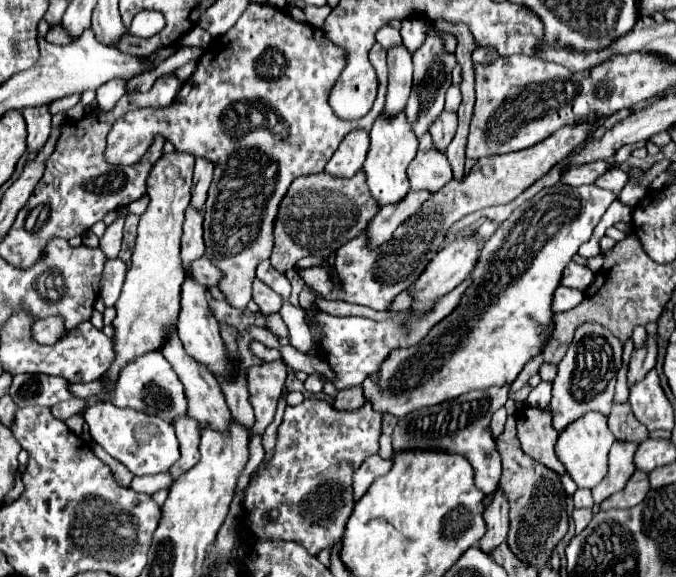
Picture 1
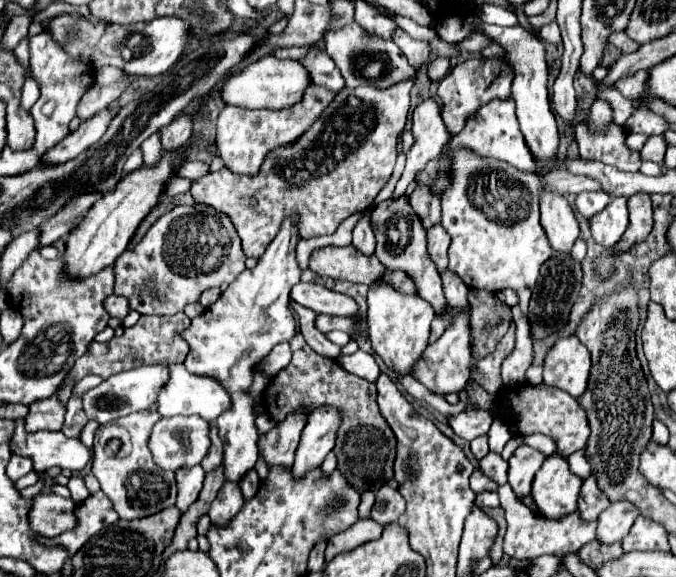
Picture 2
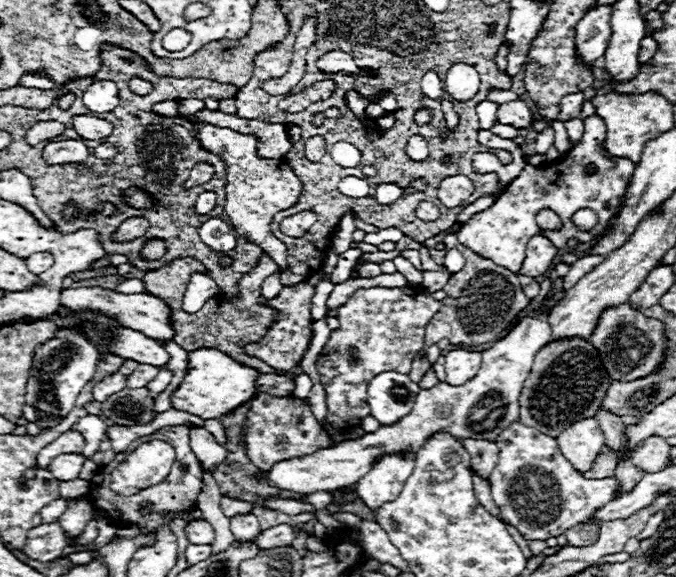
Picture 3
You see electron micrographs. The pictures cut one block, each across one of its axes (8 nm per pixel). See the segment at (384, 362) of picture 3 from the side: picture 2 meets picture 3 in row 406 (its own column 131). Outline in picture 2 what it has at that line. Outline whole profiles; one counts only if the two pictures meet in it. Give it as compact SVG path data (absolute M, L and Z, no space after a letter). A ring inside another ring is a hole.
M178 312L174 316L140 316L140 320L132 328L124 328L122 338L114 336L106 344L90 342L88 352L74 364L70 370L68 378L80 380L86 374L98 374L102 378L110 378L112 374L138 368L142 364L174 364L174 362L184 362L188 354L188 344L182 338L182 332L190 326L190 318L184 312Z

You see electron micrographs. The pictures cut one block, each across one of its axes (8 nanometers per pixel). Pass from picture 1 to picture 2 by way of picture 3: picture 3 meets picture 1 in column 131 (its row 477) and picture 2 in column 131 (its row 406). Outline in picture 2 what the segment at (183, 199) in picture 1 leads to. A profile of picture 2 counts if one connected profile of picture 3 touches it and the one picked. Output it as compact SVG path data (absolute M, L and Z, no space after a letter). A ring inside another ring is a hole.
M134 412L98 428L94 438L92 474L100 480L102 492L112 500L120 518L134 520L156 514L176 502L174 472L158 468L148 450L148 436L152 426L160 420L158 412Z

